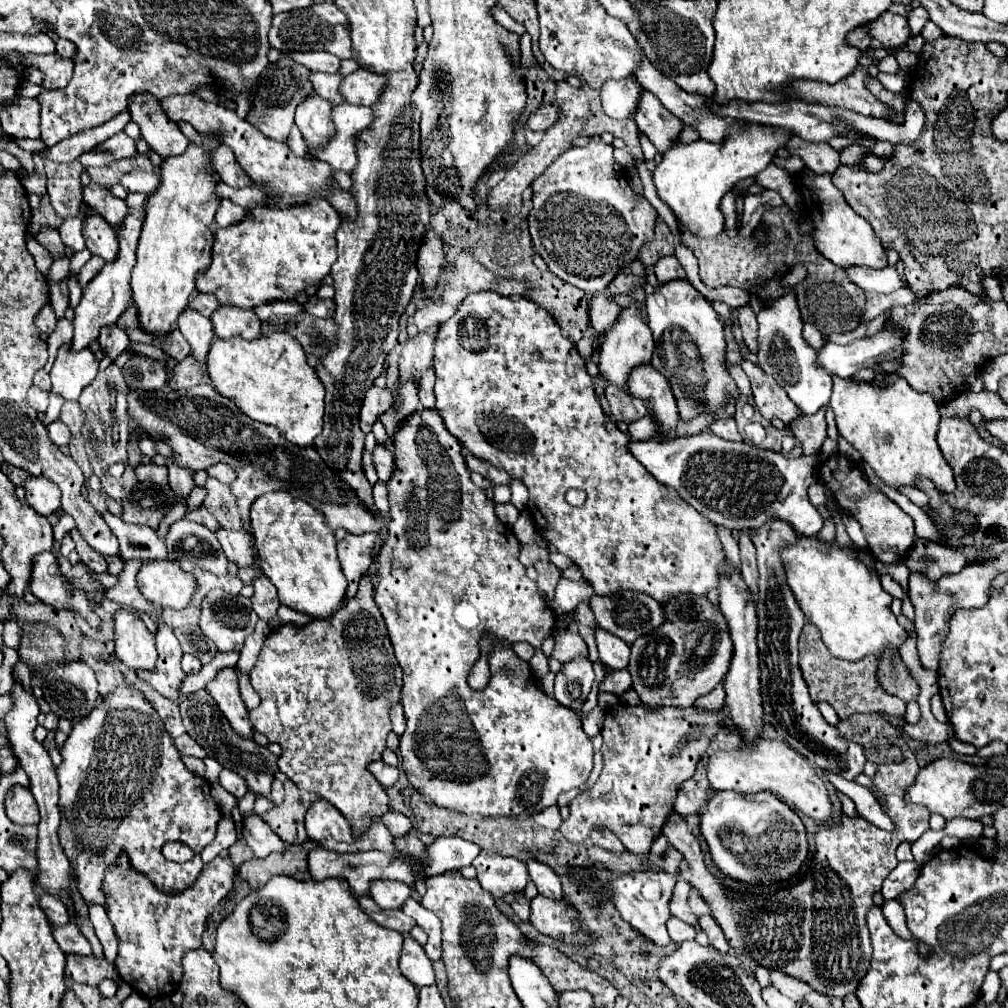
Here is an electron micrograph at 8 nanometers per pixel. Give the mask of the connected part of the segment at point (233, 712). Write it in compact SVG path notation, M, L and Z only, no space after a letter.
M222 668L212 682L204 686L208 694L214 698L218 708L224 712L232 728L240 736L252 736L252 724L248 718L248 710L240 698L238 674L234 668Z

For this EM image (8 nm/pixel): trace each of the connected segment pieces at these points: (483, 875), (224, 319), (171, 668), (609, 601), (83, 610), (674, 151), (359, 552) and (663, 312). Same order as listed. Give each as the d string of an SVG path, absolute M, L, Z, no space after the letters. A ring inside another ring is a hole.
M482 850L472 866L478 870L478 882L484 890L488 890L496 900L506 892L526 888L530 876L526 872L526 864L512 856L500 856L496 852Z
M222 304L218 310L214 310L214 316L210 318L214 324L214 332L220 338L230 338L234 334L254 340L260 336L260 318L254 310L248 308L234 308L232 304Z
M162 624L158 626L158 660L154 670L146 672L146 670L138 670L138 674L152 684L162 696L170 698L170 700L182 700L184 694L180 692L182 688L182 680L184 680L184 672L180 668L180 660L182 660L182 648L178 644L178 640L174 638L174 632L170 626Z
M614 592L610 596L598 596L594 594L588 600L596 622L600 628L606 628L608 632L614 632L618 638L622 638L626 644L632 644L636 638L648 632L648 628L658 628L664 622L664 610L656 600L650 600L644 592Z
M42 552L34 556L34 572L30 574L30 592L54 606L54 608L66 608L66 610L78 610L90 626L98 626L100 620L92 612L92 602L84 592L72 592L68 586L68 580L62 576L58 560L52 552Z
M732 124L728 128L726 142L712 144L706 140L696 140L690 144L678 144L664 152L662 162L652 170L658 196L670 206L678 222L692 234L700 238L716 236L724 230L724 214L720 212L720 200L724 194L742 178L756 176L764 170L776 152L786 146L786 136L790 136L786 128L758 124L738 128L738 124Z
M348 534L344 540L338 542L338 558L348 578L346 600L350 600L356 594L360 578L370 570L374 562L372 548L376 540L378 540L378 534L362 534L362 536Z
M670 280L654 288L646 300L646 312L656 344L650 364L668 378L682 420L692 420L694 412L722 410L728 394L738 400L740 392L726 372L726 340L722 322L712 304L688 280ZM680 362L688 362L682 378Z

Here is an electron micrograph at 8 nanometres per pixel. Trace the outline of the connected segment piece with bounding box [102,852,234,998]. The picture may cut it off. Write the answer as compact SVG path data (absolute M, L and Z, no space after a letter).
M124 852L118 854L118 860L106 868L102 890L106 894L108 918L118 936L118 956L114 964L120 978L148 998L170 996L182 980L184 952L200 948L206 918L232 890L232 882L234 866L230 858L216 856L204 864L198 880L186 888L186 892L166 894L158 890L146 874L134 872Z

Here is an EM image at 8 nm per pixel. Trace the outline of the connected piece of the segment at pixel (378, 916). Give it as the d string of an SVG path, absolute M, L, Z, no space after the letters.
M374 908L372 912L372 920L378 922L380 926L384 928L392 928L396 932L410 932L416 922L412 918L408 918L402 910L380 910L380 908Z

